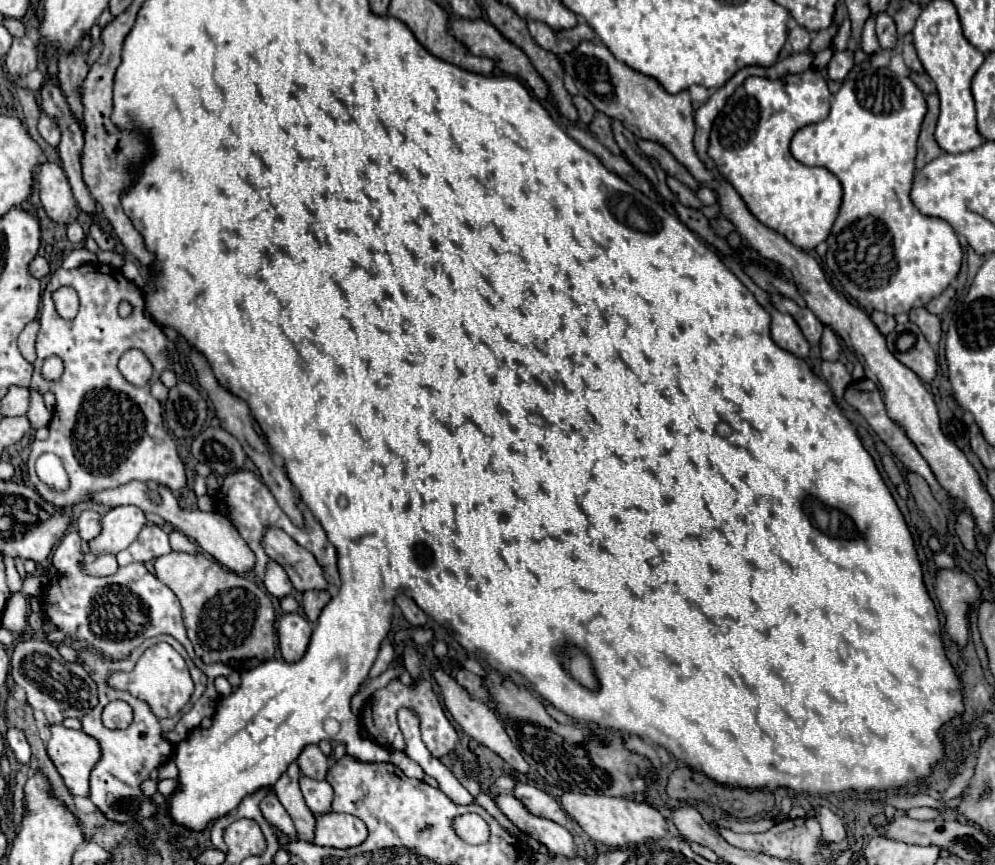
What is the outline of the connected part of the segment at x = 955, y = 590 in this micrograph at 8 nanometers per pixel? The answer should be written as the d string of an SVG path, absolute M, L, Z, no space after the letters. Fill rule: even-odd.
M939 570L935 580L935 592L943 612L947 614L947 632L957 644L967 644L969 620L967 612L979 598L975 580L963 570Z

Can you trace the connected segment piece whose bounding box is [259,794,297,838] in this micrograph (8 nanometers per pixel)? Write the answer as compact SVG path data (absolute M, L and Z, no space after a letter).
M267 794L267 796L261 800L259 808L261 808L265 820L267 820L269 824L273 824L277 830L281 830L285 836L289 836L289 838L295 838L295 836L297 836L297 830L295 830L295 826L293 826L293 820L289 818L289 814L285 812L285 808L281 806L281 802L277 800L275 794Z

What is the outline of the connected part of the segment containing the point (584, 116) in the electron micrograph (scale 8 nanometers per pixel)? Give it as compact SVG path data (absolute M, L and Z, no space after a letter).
M573 96L573 104L575 104L575 108L577 108L577 112L579 112L579 120L583 122L583 124L589 124L591 122L591 118L593 118L593 112L595 112L595 108L593 108L593 104L585 98L585 96Z

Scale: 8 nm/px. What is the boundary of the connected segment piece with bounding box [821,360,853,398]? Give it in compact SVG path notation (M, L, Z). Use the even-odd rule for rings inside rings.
M823 362L821 364L821 372L823 372L823 378L827 380L827 384L831 386L831 390L835 392L837 398L841 398L847 390L847 386L851 384L851 374L847 372L847 368L841 364L841 362Z

